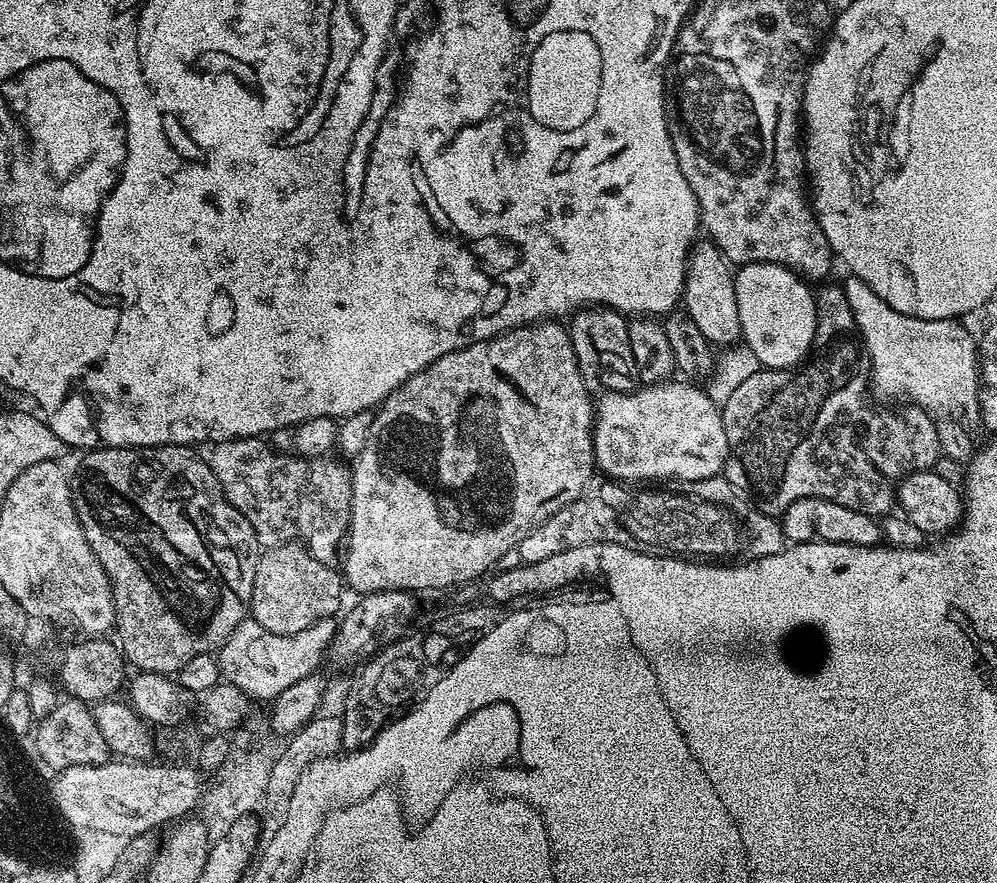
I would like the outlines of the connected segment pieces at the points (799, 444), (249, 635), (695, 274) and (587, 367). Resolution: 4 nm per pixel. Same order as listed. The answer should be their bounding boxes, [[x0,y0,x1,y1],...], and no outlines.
[[720,286,941,518],[218,618,338,702],[682,240,743,348],[568,306,638,394]]

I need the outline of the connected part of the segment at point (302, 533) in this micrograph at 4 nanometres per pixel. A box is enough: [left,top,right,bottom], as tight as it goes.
[206,436,352,565]

